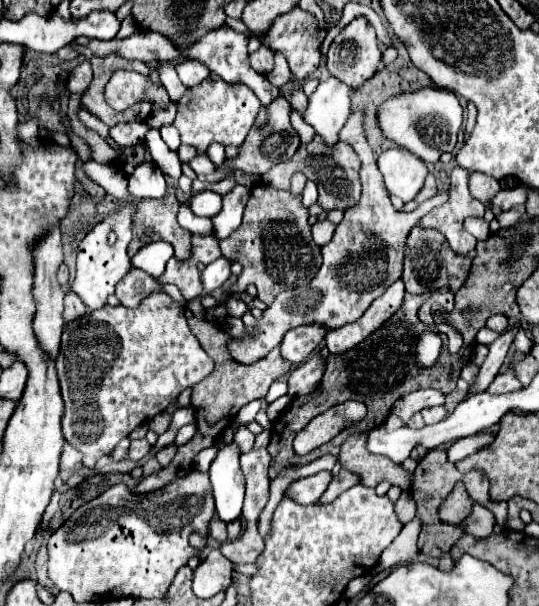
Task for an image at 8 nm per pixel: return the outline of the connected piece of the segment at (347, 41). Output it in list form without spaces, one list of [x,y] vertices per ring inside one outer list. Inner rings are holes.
[[[364,16],[354,18],[330,44],[328,50],[328,70],[332,76],[340,78],[342,82],[346,82],[348,86],[360,88],[368,78],[372,78],[378,72],[382,60],[382,50],[378,44],[378,38],[374,34],[374,30],[368,30],[368,20]]]

